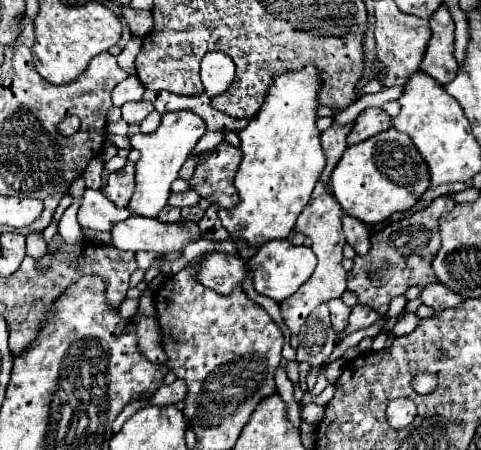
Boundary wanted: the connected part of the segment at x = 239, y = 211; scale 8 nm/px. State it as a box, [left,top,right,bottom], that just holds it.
[218,65,326,247]

